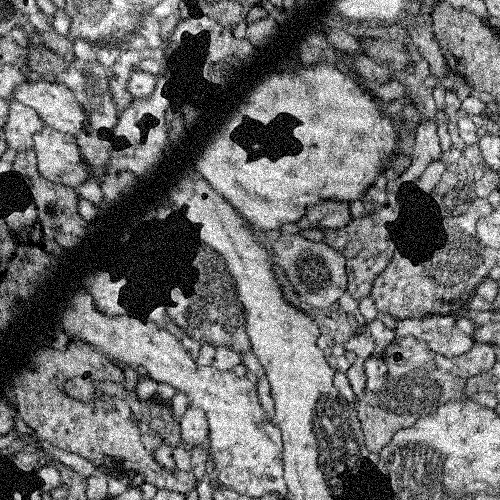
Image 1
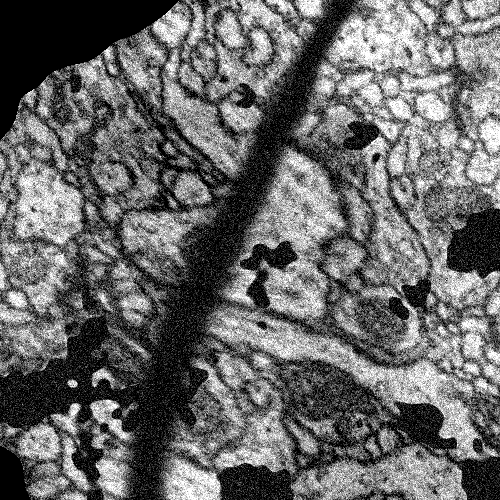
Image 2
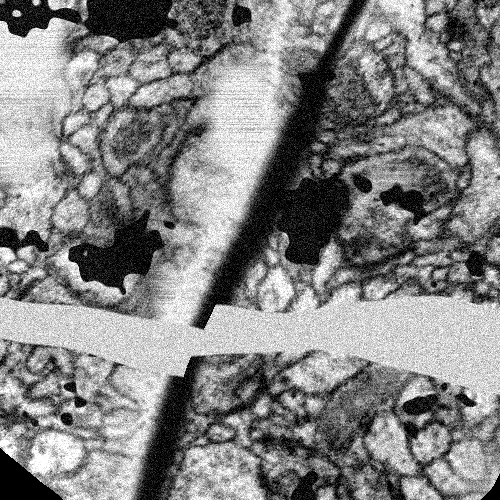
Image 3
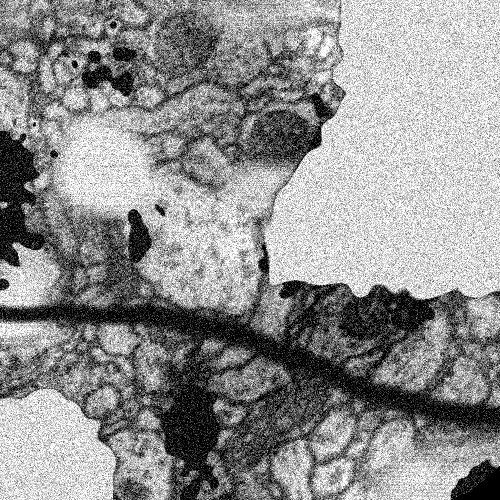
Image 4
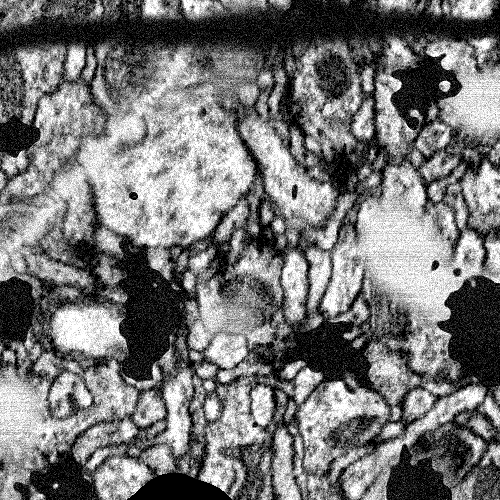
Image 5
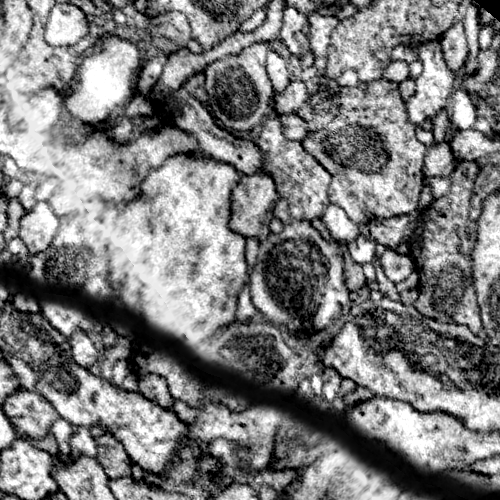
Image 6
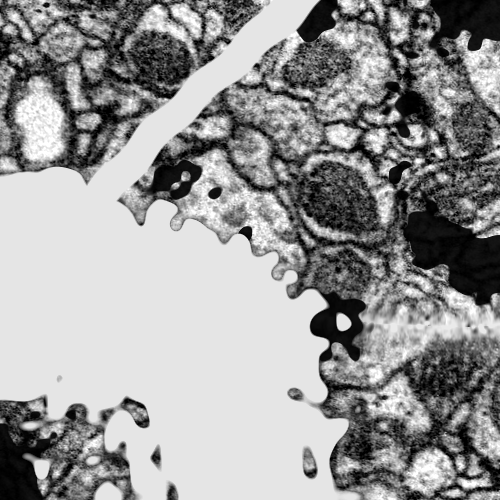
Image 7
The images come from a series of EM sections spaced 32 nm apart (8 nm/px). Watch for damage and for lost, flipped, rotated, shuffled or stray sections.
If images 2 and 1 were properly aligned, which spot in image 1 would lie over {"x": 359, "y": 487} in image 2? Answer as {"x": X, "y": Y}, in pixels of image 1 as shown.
{"x": 173, "y": 373}

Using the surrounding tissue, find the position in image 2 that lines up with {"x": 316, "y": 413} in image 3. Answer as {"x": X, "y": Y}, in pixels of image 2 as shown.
{"x": 114, "y": 318}

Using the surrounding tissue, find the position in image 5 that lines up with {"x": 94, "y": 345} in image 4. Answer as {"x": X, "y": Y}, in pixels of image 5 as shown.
{"x": 214, "y": 373}

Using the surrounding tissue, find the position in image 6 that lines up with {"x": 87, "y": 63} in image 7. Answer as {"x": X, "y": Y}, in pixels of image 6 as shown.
{"x": 174, "y": 61}

